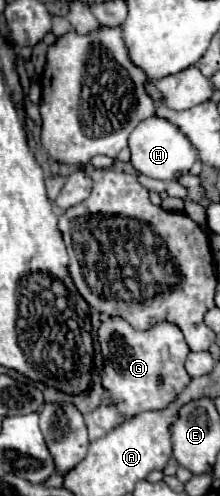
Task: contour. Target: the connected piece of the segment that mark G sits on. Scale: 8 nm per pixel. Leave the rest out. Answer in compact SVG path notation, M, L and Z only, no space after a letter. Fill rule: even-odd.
M122 318L102 320L98 330L98 344L106 364L102 384L112 396L122 398L122 404L106 404L92 412L92 420L106 432L136 416L138 412L166 408L190 382L190 376L184 370L184 358L190 348L184 342L182 332L170 322L160 322L158 326L140 332Z

